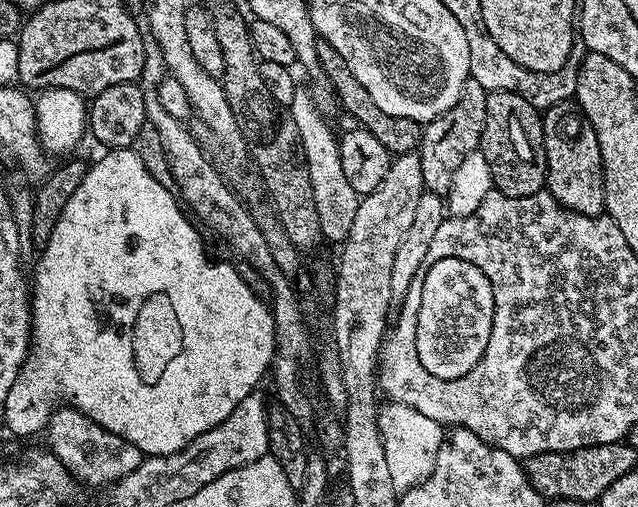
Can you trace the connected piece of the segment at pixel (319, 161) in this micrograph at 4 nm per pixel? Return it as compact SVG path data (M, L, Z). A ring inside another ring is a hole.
M304 87L297 88L294 103L288 107L288 111L290 120L298 127L301 152L304 154L307 169L310 171L311 189L314 191L315 209L318 211L320 234L325 238L330 237L336 243L343 242L349 235L351 224L354 223L355 212L358 209L361 196L347 182L342 168L341 151L337 134L334 135L332 133L325 121L327 118L318 109L315 98L311 97L309 91L304 89Z

